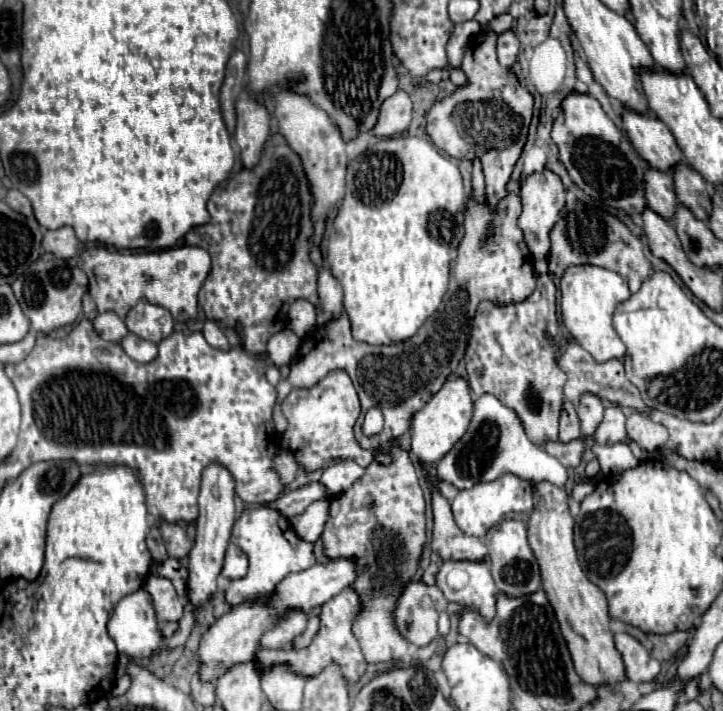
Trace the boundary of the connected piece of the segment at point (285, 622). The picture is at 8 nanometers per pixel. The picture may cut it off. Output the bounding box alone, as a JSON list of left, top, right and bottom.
[261,610,307,650]

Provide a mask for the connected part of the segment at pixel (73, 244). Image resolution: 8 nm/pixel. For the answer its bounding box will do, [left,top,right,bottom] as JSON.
[43,226,79,260]

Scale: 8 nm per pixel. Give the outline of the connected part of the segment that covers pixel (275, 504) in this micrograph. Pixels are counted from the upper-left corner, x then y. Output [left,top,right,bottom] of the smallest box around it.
[265,482,327,518]

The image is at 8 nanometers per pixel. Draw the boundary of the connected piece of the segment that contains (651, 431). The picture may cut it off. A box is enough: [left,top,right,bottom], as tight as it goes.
[627,412,669,452]

